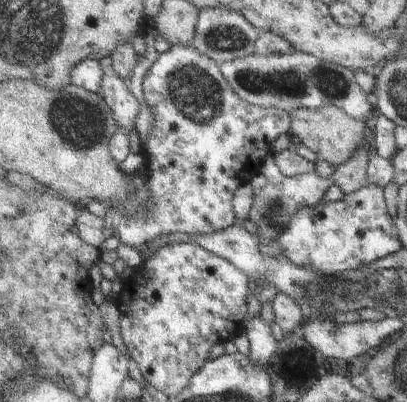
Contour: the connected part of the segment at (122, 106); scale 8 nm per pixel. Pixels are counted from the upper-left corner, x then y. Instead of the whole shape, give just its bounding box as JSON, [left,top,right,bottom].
[101,69,140,137]

